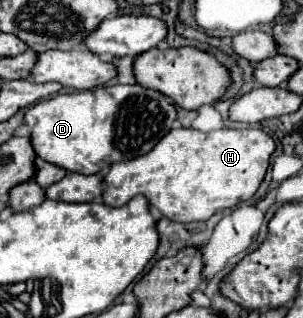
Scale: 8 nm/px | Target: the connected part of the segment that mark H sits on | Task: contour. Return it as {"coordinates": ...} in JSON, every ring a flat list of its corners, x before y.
{"coordinates":[[178,128,170,130,154,150,150,150,144,156,138,156,130,162,116,162,110,166,110,172,104,174,104,204,106,206,124,206,130,198,136,194,142,194,150,206,158,208,162,216,170,218,172,222,200,222,208,220,212,214,234,208,236,204,248,200,258,190,260,182,264,180,264,174,270,164,270,156,274,152,274,140,264,130,210,130,200,132,192,128]]}

